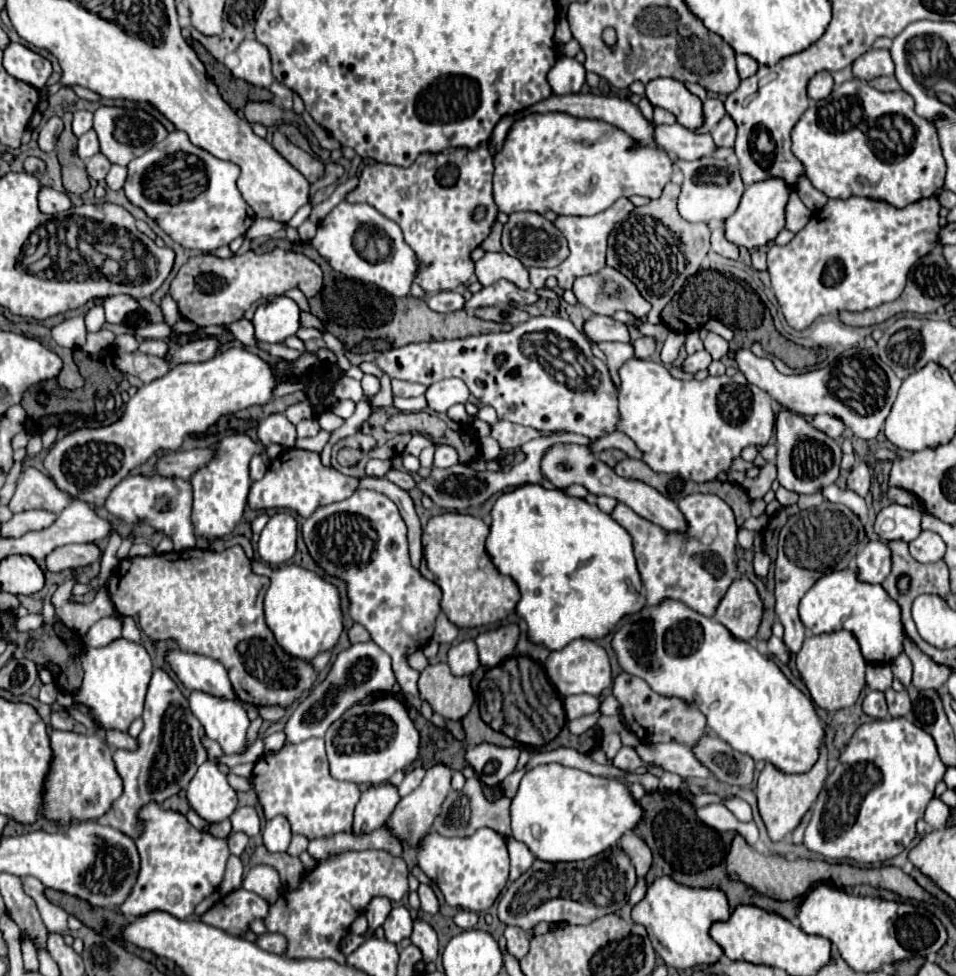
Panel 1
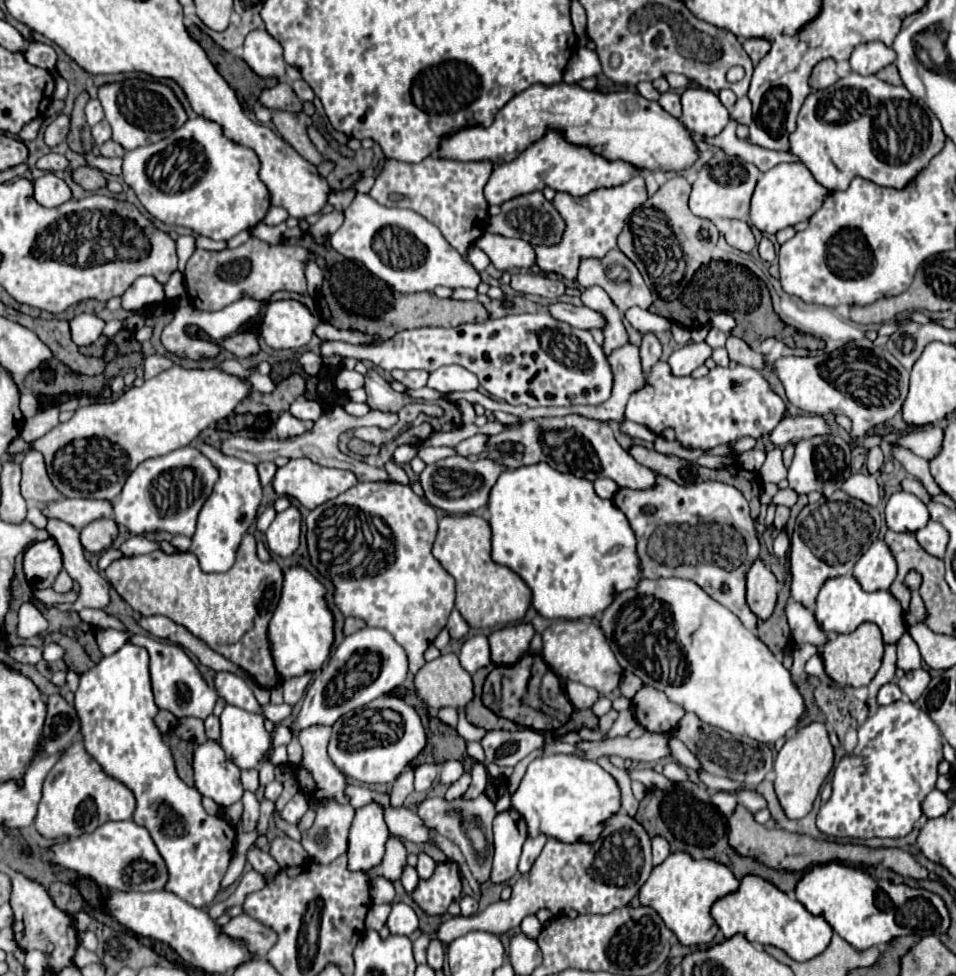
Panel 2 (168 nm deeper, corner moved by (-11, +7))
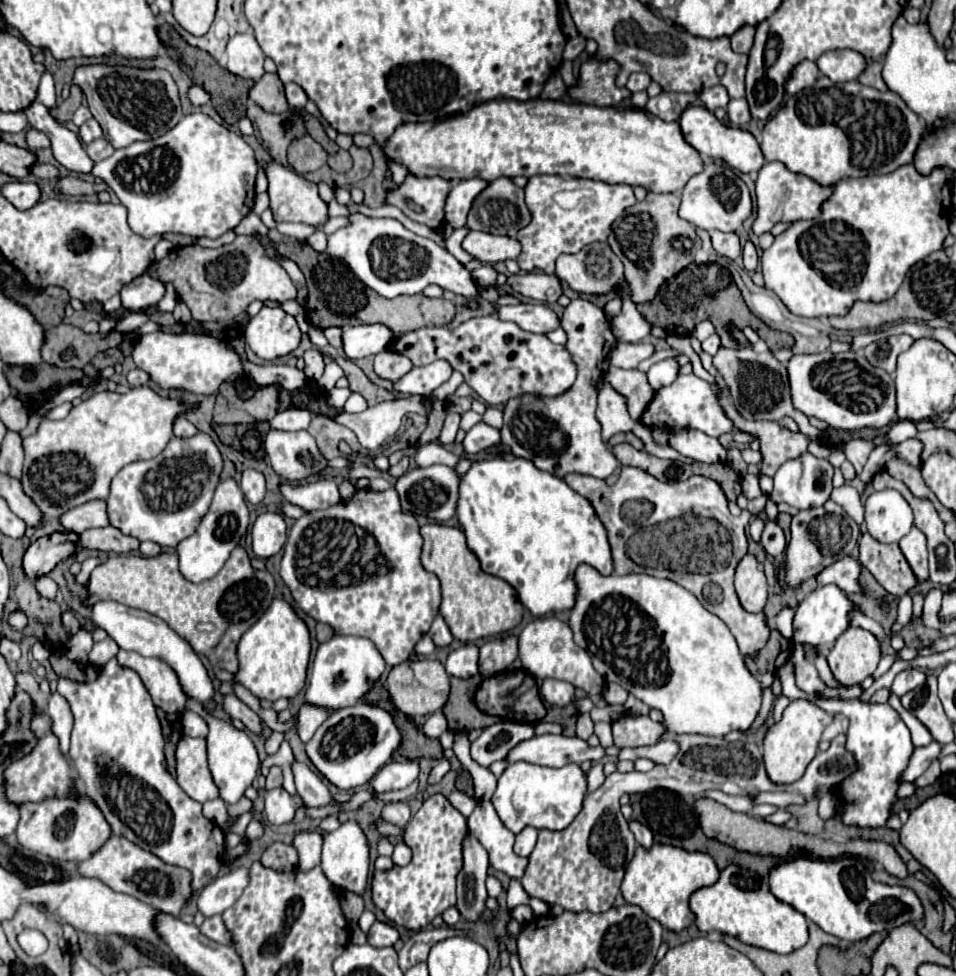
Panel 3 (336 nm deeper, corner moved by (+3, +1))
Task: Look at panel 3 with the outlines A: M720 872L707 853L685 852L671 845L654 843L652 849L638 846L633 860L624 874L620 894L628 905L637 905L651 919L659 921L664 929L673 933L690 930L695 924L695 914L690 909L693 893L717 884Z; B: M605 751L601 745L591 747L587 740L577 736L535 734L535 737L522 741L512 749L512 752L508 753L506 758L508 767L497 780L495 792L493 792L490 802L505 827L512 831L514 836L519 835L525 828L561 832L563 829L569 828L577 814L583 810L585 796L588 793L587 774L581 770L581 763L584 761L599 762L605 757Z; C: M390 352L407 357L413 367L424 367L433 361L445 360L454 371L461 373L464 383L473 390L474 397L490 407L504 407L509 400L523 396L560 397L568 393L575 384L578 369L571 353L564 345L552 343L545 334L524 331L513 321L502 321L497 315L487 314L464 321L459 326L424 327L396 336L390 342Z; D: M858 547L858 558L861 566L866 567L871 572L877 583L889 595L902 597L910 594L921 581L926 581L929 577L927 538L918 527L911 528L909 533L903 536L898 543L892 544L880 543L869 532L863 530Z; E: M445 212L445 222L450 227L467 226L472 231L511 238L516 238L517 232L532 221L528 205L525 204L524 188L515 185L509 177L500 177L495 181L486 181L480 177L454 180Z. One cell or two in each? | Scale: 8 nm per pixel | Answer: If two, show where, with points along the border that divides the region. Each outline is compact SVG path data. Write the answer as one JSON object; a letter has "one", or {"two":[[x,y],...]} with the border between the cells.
{"A":"one","B":{"two":[[508,764],[518,760],[527,760],[545,766],[559,767],[572,762],[579,766]]},"C":"one","D":{"two":[[898,543],[908,565],[920,581]]},"E":{"two":[[490,181],[472,201],[465,221],[466,225]]}}

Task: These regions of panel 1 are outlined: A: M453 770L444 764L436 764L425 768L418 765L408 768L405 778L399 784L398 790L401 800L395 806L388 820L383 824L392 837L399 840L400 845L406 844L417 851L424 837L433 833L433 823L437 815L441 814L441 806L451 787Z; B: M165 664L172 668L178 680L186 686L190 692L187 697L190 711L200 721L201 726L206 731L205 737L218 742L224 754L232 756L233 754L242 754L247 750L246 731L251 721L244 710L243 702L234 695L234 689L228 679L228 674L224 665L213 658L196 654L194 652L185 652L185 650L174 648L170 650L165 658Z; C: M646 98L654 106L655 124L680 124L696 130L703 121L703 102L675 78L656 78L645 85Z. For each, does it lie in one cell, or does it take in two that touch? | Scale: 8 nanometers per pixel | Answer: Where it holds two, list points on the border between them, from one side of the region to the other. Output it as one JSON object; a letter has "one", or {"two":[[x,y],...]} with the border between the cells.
{"A":{"two":[[426,768],[419,784],[412,791],[401,797]]},"B":{"two":[[191,691],[199,689],[216,696],[236,698]]},"C":{"two":[[654,107],[667,109],[677,122]]}}

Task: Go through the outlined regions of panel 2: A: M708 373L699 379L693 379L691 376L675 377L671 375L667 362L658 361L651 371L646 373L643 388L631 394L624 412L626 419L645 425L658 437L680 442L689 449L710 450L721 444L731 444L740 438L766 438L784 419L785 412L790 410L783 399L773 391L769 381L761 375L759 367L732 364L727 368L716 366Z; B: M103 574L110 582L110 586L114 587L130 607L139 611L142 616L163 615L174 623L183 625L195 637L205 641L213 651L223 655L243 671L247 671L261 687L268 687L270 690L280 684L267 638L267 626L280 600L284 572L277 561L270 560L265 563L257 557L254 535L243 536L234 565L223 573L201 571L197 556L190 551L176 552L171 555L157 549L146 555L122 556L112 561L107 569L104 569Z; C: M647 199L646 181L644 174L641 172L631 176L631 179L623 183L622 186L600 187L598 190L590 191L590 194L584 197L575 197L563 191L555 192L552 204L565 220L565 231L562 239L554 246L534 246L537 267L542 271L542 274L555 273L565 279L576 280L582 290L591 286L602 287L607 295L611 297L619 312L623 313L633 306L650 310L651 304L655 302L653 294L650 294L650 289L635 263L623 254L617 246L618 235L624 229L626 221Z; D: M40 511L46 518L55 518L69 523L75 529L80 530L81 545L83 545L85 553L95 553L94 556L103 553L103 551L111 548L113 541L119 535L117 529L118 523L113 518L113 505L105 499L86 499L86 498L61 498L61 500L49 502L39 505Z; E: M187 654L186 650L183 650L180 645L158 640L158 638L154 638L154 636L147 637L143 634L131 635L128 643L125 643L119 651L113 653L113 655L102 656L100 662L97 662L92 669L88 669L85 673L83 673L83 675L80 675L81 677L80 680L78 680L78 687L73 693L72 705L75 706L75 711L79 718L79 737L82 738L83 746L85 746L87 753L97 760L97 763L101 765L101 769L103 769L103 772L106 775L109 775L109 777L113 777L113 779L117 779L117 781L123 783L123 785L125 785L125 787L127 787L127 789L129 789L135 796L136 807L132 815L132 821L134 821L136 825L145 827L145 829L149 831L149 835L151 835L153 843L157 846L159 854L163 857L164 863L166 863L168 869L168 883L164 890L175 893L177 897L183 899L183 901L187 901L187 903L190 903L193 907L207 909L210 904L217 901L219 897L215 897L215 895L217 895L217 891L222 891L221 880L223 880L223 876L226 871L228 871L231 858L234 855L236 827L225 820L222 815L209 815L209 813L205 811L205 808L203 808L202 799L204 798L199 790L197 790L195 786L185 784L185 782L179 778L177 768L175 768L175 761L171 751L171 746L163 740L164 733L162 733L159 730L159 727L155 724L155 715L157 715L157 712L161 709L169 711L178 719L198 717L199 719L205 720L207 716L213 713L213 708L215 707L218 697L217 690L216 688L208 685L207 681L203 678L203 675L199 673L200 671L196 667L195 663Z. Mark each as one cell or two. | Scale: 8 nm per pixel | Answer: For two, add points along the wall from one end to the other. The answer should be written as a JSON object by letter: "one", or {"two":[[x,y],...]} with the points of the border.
{"A":"one","B":"one","C":{"two":[[616,246],[610,248],[600,258],[584,257],[578,263],[576,279]]},"D":{"two":[[111,518],[96,518],[79,529]]},"E":{"two":[[128,643],[131,642],[141,646],[148,655],[151,690],[154,702],[160,709]]}}

